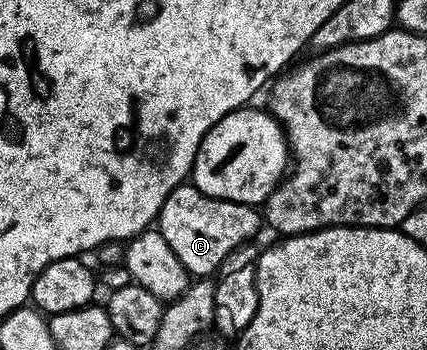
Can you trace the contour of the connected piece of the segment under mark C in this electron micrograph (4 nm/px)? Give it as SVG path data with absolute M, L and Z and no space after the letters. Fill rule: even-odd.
M185 181L175 187L169 197L165 197L165 205L161 205L157 229L161 237L177 253L177 261L185 265L188 276L211 277L219 267L242 243L250 243L261 227L261 215L249 203L234 203L228 199L210 199L205 193L195 188L194 182Z

